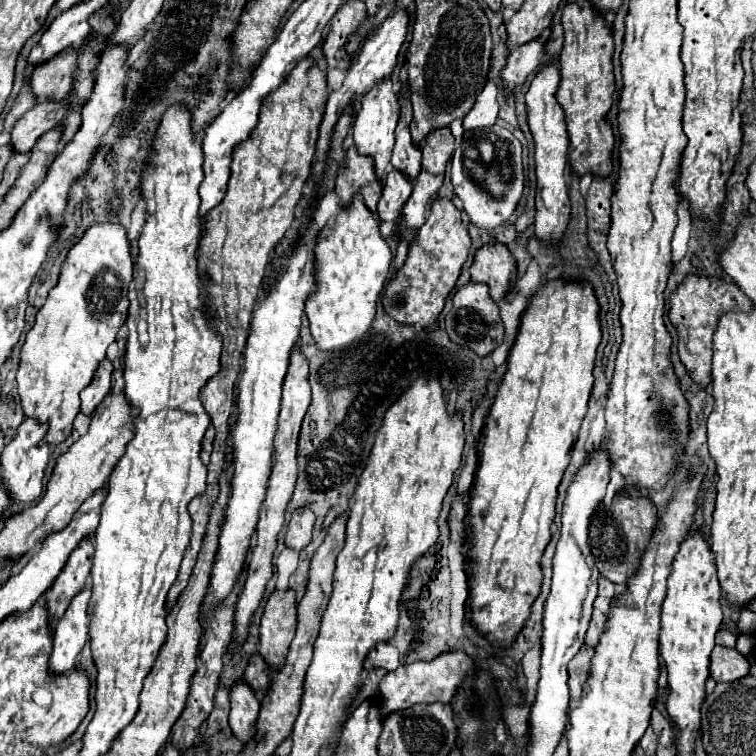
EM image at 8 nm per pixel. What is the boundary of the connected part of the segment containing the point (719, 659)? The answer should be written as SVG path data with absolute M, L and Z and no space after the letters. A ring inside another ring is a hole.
M715 646L711 652L711 678L715 682L733 682L749 674L749 660L735 648Z

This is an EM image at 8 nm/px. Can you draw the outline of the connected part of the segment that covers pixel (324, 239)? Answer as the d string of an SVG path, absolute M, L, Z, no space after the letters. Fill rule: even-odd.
M355 196L327 226L319 232L315 246L315 292L307 296L305 314L309 318L311 336L319 350L349 346L361 338L373 322L377 296L383 290L391 266L391 250L379 234L379 222L363 204L363 196Z

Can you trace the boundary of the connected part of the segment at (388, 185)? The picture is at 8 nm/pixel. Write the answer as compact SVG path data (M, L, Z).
M391 170L387 174L383 196L377 204L377 214L383 222L399 222L403 204L411 196L411 188L413 188L413 184L401 172Z

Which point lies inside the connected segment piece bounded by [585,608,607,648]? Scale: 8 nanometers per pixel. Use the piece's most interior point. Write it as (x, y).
(598, 621)

